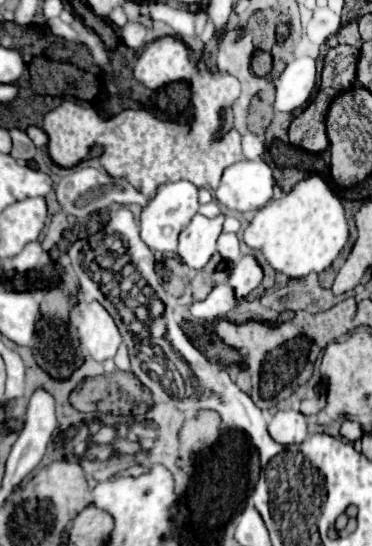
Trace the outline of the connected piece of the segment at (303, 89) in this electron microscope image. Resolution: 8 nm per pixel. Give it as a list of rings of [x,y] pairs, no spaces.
[[[294,59],[286,65],[282,75],[274,81],[276,103],[274,111],[294,111],[302,107],[316,85],[316,59]]]

